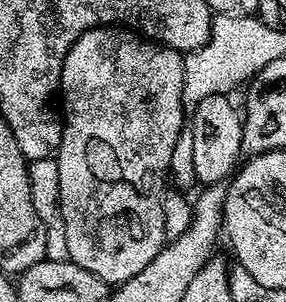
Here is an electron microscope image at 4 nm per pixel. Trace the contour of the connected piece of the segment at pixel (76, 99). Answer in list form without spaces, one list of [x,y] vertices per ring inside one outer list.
[[[97,28],[87,30],[70,48],[66,60],[62,64],[60,73],[60,89],[62,102],[62,140],[60,149],[54,157],[58,164],[58,192],[60,193],[60,211],[62,224],[66,228],[66,248],[71,262],[86,268],[86,272],[94,272],[109,284],[119,284],[138,276],[164,245],[164,196],[166,193],[166,179],[170,174],[170,160],[174,156],[174,144],[178,144],[178,136],[186,130],[186,107],[182,96],[184,83],[184,60],[181,51],[172,50],[169,46],[162,46],[159,42],[151,41],[135,32],[124,28]]]

